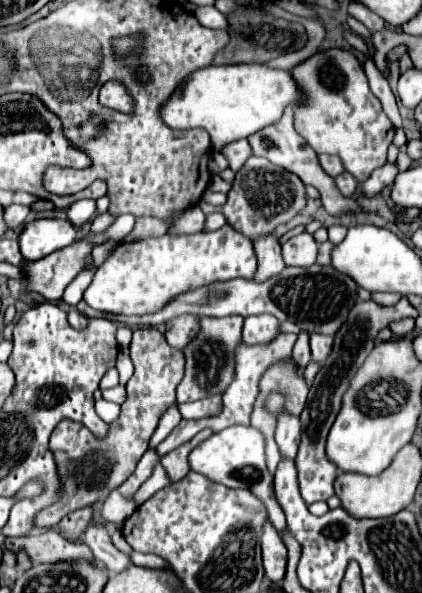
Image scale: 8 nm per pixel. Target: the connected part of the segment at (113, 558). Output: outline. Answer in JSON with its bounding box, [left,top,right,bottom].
[82,523,130,573]

